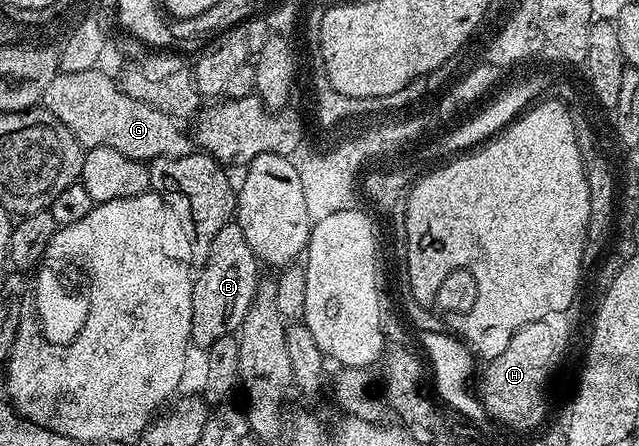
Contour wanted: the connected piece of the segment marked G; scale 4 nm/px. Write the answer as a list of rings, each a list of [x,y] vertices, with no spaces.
[[[95,67],[77,73],[59,72],[43,91],[41,104],[72,133],[85,149],[116,148],[126,157],[140,162],[151,162],[159,156],[186,156],[191,154],[191,138],[179,128],[179,122],[121,90],[119,84]]]

